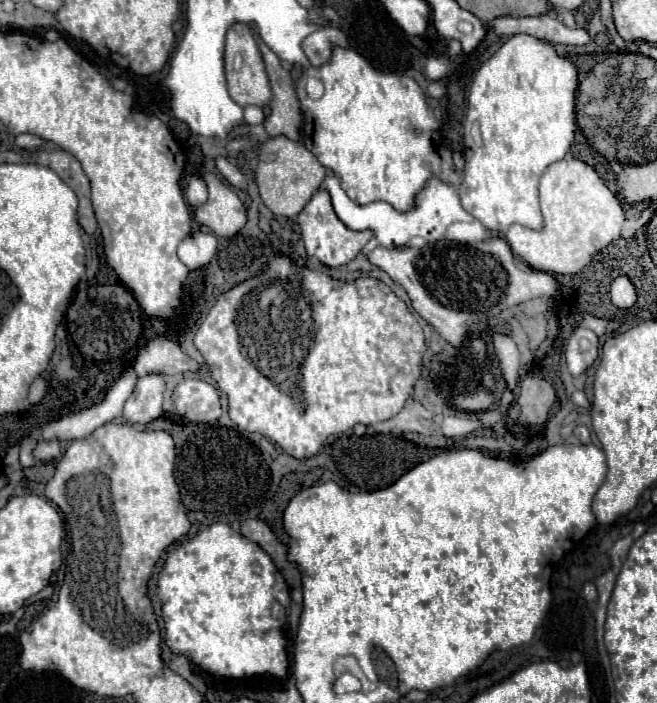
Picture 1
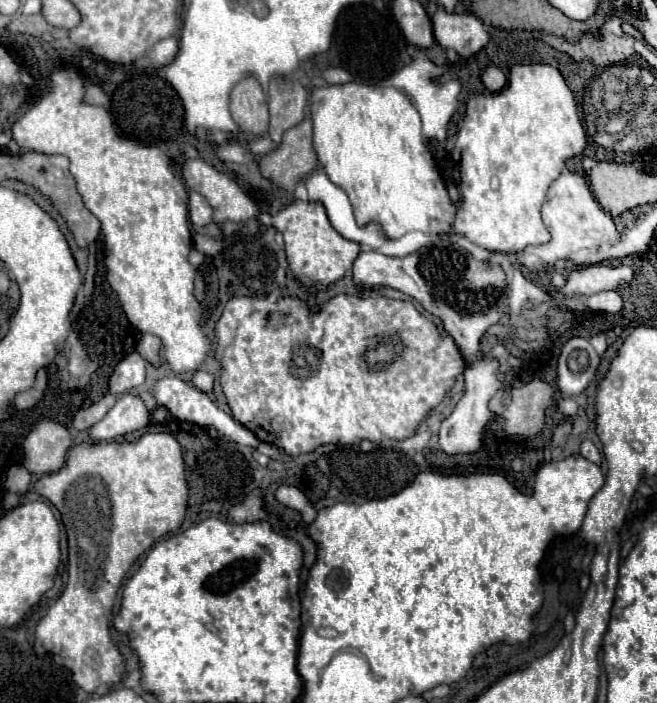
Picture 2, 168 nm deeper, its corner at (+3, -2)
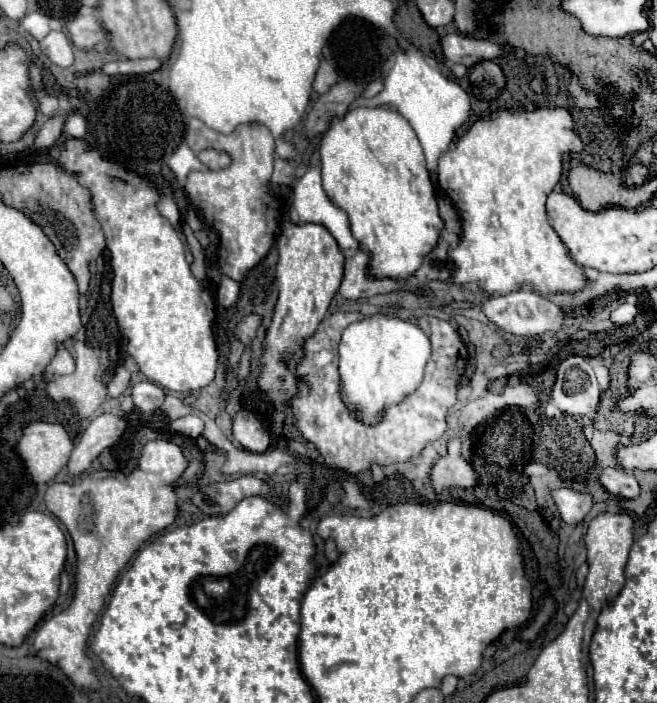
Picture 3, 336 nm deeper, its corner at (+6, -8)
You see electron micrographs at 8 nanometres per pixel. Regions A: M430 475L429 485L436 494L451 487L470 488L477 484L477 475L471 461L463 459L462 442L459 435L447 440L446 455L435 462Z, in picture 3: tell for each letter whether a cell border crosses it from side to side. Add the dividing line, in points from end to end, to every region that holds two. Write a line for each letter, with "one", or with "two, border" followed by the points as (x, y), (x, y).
A: one

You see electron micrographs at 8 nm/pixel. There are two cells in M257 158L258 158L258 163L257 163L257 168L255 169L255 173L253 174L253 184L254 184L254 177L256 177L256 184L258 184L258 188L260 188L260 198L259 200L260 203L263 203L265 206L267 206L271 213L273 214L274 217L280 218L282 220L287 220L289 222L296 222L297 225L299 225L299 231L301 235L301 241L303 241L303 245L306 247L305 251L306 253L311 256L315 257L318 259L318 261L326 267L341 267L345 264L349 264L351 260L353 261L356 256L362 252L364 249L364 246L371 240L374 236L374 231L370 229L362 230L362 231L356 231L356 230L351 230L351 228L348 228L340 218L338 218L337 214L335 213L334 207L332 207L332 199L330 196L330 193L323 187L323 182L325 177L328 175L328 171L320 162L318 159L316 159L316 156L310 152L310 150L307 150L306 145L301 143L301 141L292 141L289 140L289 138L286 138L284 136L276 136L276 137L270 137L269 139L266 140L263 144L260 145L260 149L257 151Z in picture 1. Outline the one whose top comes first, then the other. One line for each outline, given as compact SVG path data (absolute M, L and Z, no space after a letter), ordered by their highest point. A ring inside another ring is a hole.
M284 136L270 137L263 144L260 145L260 149L257 151L257 168L253 174L253 184L254 177L256 177L256 184L260 188L260 203L267 206L274 217L280 218L282 220L287 220L289 222L296 222L300 212L304 210L308 201L312 199L312 195L323 187L323 182L325 177L328 175L328 171L316 156L307 150L306 145L301 143L301 141L292 141Z
M325 187L319 188L312 195L312 199L308 201L304 210L298 215L296 223L299 225L301 241L306 247L306 253L311 257L317 258L326 267L338 268L349 264L351 260L353 261L362 252L364 246L374 236L374 231L370 229L356 231L348 228L335 213L330 193Z

